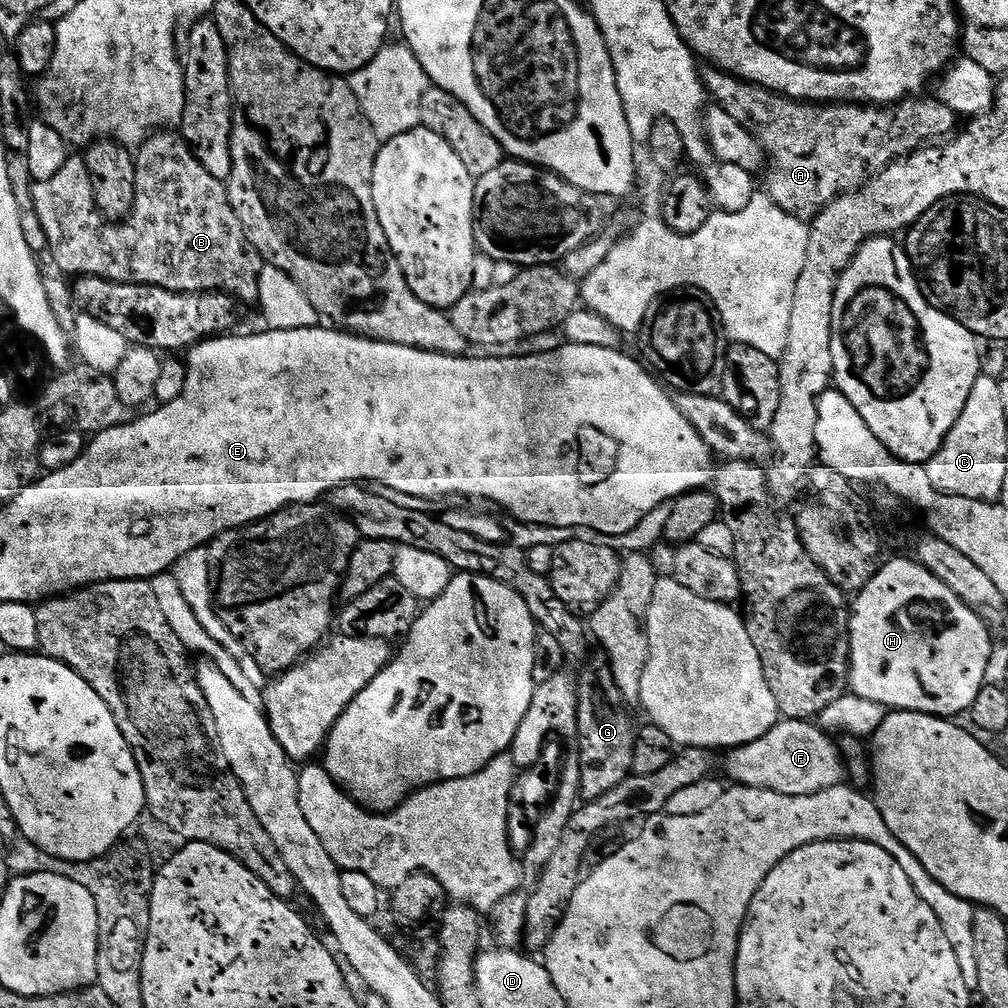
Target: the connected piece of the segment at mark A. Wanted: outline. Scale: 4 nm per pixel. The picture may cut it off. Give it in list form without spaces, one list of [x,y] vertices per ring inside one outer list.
[[[715,66],[705,67],[702,72],[702,79],[711,99],[713,96],[716,99],[713,101],[719,107],[724,108],[725,113],[730,114],[735,121],[740,122],[746,130],[752,132],[758,143],[764,148],[767,159],[770,161],[766,168],[766,173],[768,172],[767,196],[778,206],[782,206],[782,210],[786,210],[786,214],[805,222],[811,222],[826,205],[837,200],[839,196],[845,196],[848,192],[855,192],[856,189],[864,187],[873,176],[879,175],[880,172],[890,167],[894,161],[900,160],[903,156],[909,156],[911,152],[919,152],[921,148],[931,145],[933,142],[940,142],[951,137],[958,128],[958,124],[956,125],[958,123],[956,112],[950,110],[950,106],[943,104],[939,98],[932,97],[931,100],[928,94],[920,94],[915,98],[905,98],[900,103],[891,106],[877,106],[863,102],[809,102],[806,100],[791,100],[789,96],[781,96],[780,93],[772,92],[769,88],[760,88],[757,84],[749,84],[747,80],[741,80],[740,77],[732,75],[731,72],[721,72]]]

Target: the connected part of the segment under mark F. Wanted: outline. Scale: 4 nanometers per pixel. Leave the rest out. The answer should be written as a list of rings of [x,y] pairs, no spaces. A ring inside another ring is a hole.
[[[781,718],[762,738],[727,753],[728,776],[736,786],[766,788],[791,796],[809,796],[839,788],[846,780],[846,761],[841,745],[831,738],[812,720]]]

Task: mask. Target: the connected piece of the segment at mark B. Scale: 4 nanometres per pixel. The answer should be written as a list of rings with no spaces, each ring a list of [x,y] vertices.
[[[172,130],[153,131],[152,135],[143,144],[139,145],[134,157],[136,161],[136,200],[133,202],[132,212],[129,213],[127,219],[123,222],[102,222],[101,215],[96,210],[90,210],[93,207],[93,201],[89,193],[88,174],[84,165],[83,155],[69,155],[67,162],[62,166],[62,170],[58,170],[58,174],[54,174],[54,178],[38,180],[33,183],[34,207],[38,214],[38,221],[41,222],[42,230],[45,232],[43,243],[50,254],[54,256],[62,271],[72,278],[78,276],[101,276],[114,282],[149,284],[150,286],[165,288],[171,292],[190,293],[230,290],[231,295],[239,298],[241,301],[251,300],[251,302],[256,302],[259,298],[259,275],[262,274],[266,261],[257,252],[255,246],[248,241],[248,237],[245,236],[242,222],[238,222],[238,214],[234,214],[234,210],[230,206],[230,198],[228,197],[225,181],[214,178],[214,174],[208,173],[206,166],[202,166],[202,162],[198,162],[198,158],[193,154],[190,145],[185,142],[183,135],[176,133],[175,136]]]

